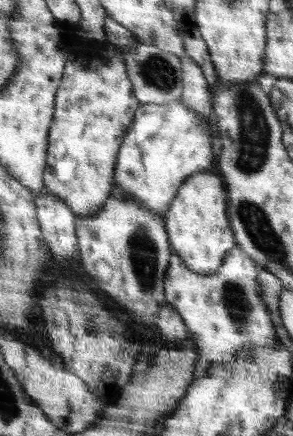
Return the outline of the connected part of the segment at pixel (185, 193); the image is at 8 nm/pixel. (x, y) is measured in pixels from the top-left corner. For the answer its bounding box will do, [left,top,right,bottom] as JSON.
[164,167,234,275]

